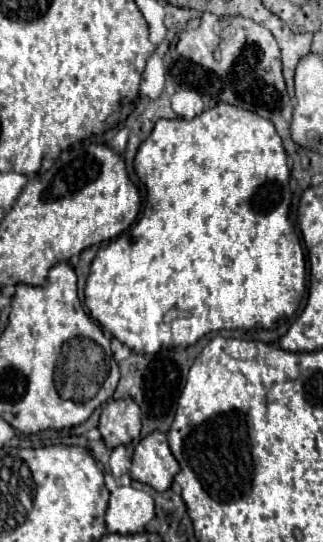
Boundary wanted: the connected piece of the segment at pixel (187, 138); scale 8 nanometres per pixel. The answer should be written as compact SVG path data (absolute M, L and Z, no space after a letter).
M217 104L203 114L195 116L191 122L175 118L175 120L159 120L149 134L149 138L139 146L133 168L137 178L145 184L147 200L141 218L119 234L109 244L101 246L93 264L91 274L85 286L85 304L93 316L111 336L115 336L121 344L125 344L135 354L155 354L161 348L175 348L183 350L193 346L201 336L213 330L249 330L249 328L275 328L279 320L291 318L303 298L305 292L305 256L299 244L299 238L293 230L289 220L289 204L291 204L291 190L289 190L289 168L287 168L287 154L283 150L283 142L275 132L275 126L261 118L255 112L231 106L231 104Z

